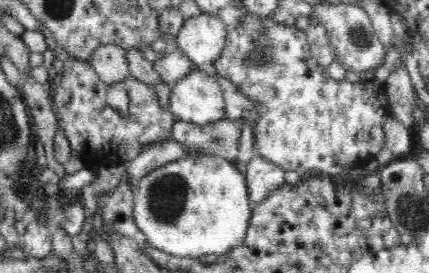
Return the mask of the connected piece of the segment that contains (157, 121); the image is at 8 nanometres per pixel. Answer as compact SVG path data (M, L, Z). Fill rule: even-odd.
M56 46L55 54L64 64L60 85L54 90L54 105L58 111L57 129L63 130L70 143L71 155L80 158L85 168L129 164L150 144L172 139L174 118L161 108L153 86L132 76L124 78L113 86L117 89L122 87L126 92L128 110L113 110L108 104L111 85L98 76L88 60L72 58L59 46Z

